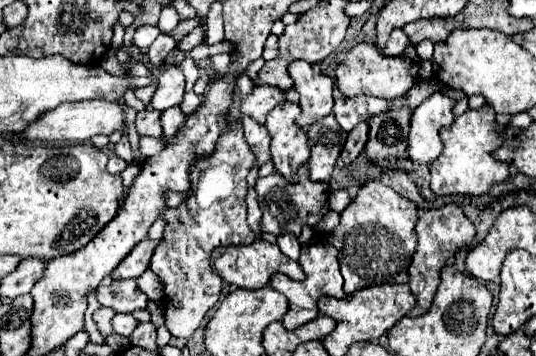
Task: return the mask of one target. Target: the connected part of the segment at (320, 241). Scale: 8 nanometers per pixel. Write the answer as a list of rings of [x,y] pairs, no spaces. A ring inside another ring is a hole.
[[[314,234],[310,242],[302,244],[302,252],[298,258],[298,264],[302,266],[306,280],[304,282],[294,282],[282,274],[274,274],[270,280],[270,286],[274,290],[278,290],[280,294],[284,294],[290,302],[288,312],[282,318],[282,324],[286,330],[296,330],[298,326],[314,320],[318,316],[318,300],[322,296],[332,296],[332,298],[344,298],[344,290],[342,290],[342,276],[340,276],[340,266],[338,266],[338,250],[334,250],[334,246],[330,246],[328,238],[324,234]]]

